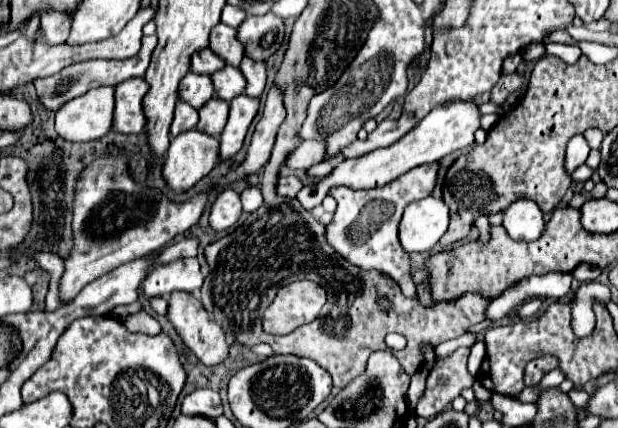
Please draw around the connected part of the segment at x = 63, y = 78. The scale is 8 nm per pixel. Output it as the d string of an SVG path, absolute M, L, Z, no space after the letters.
M156 35L152 37L142 37L142 47L140 51L130 57L130 59L96 59L96 61L84 61L84 63L76 63L76 65L70 65L66 69L62 69L60 73L52 75L52 77L46 77L46 79L36 79L34 81L34 87L36 87L36 93L38 93L38 99L42 101L44 107L56 111L60 105L64 105L66 101L86 93L88 89L92 87L100 87L100 85L116 85L124 79L130 79L130 77L144 77L146 69L148 69L148 63L150 63L150 55L156 47Z

